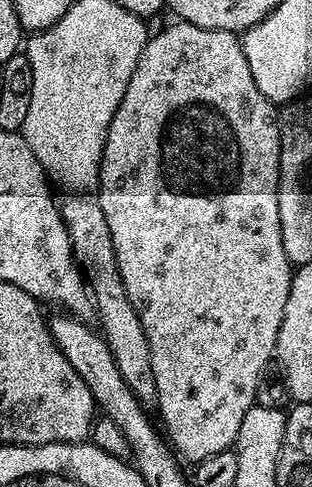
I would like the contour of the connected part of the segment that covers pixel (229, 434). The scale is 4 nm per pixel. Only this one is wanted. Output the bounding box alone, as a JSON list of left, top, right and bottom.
[99,21,294,465]

